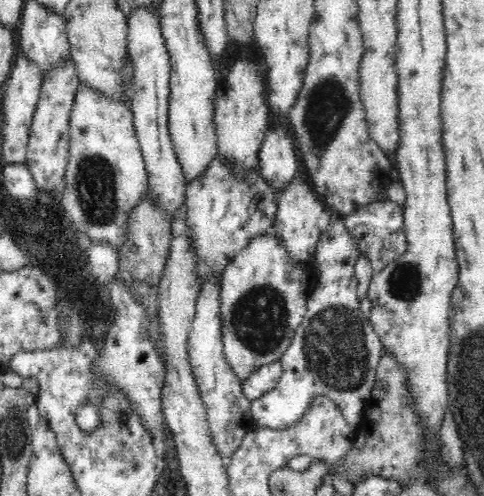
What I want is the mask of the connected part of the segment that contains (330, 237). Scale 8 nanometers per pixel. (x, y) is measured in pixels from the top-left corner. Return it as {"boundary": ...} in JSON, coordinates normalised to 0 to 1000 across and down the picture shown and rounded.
{"boundary":[[[688,435],[657,482],[651,573],[634,601],[632,633],[603,694],[579,722],[583,758],[570,782],[519,808],[529,857],[583,865],[610,855],[657,794],[694,815],[731,871],[754,843],[791,694],[746,629],[733,554],[742,516],[736,482],[715,466],[711,444]]]}

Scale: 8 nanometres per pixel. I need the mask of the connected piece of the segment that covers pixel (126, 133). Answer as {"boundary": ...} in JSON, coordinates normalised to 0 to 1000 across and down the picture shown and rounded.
{"boundary":[[[165,169],[153,200],[151,222],[143,244],[145,315],[132,363],[136,379],[128,399],[128,419],[149,444],[149,452],[176,468],[186,484],[227,490],[231,502],[254,494],[260,484],[260,450],[277,417],[302,395],[308,363],[302,329],[293,310],[279,258],[271,216],[219,196],[211,185]]]}

